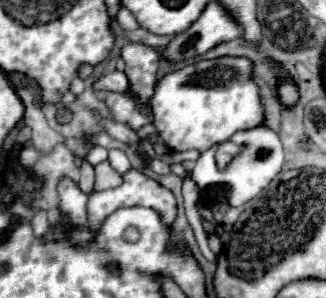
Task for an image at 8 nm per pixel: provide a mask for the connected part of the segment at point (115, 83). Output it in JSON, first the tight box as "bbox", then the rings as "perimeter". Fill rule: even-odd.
{"bbox":[95,72,133,94],"perimeter":[[[111,72],[95,82],[95,90],[105,90],[105,92],[119,92],[119,94],[133,94],[131,82],[127,80],[125,72]]]}

